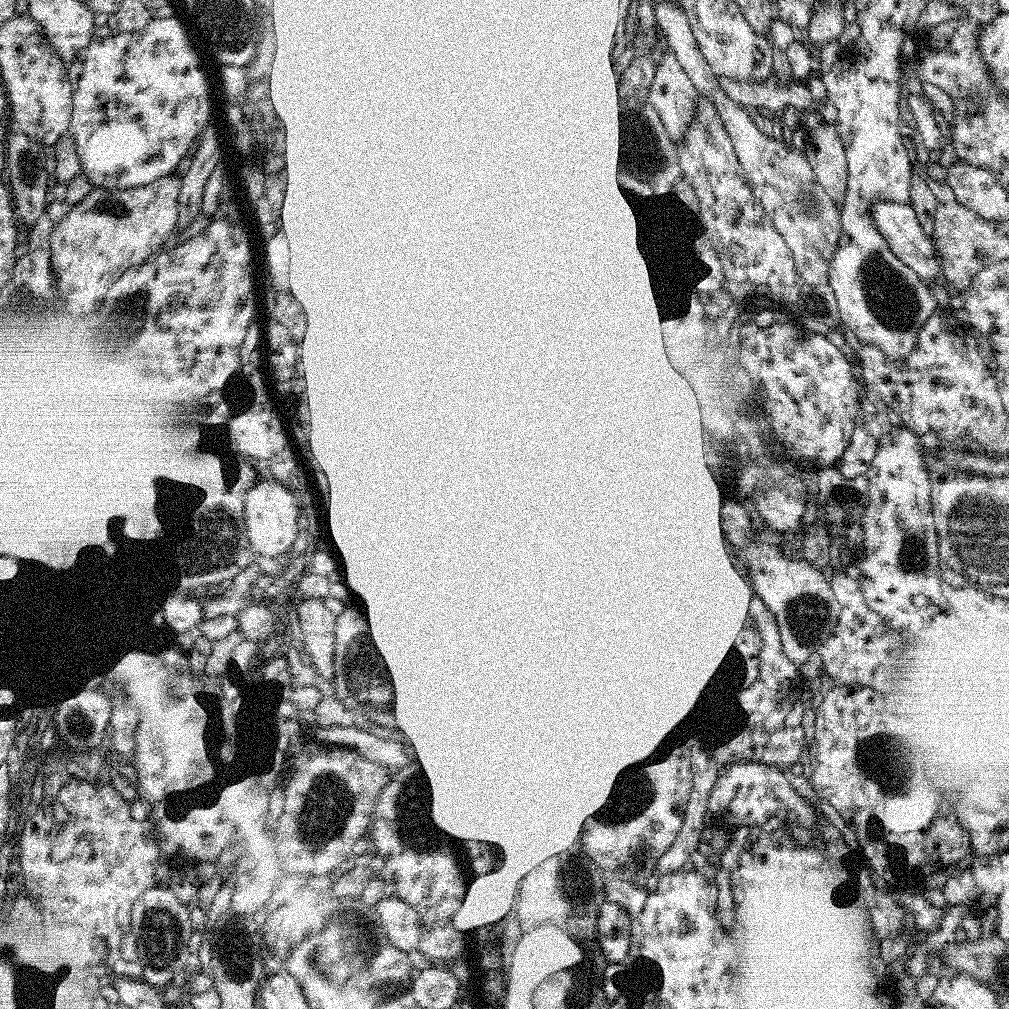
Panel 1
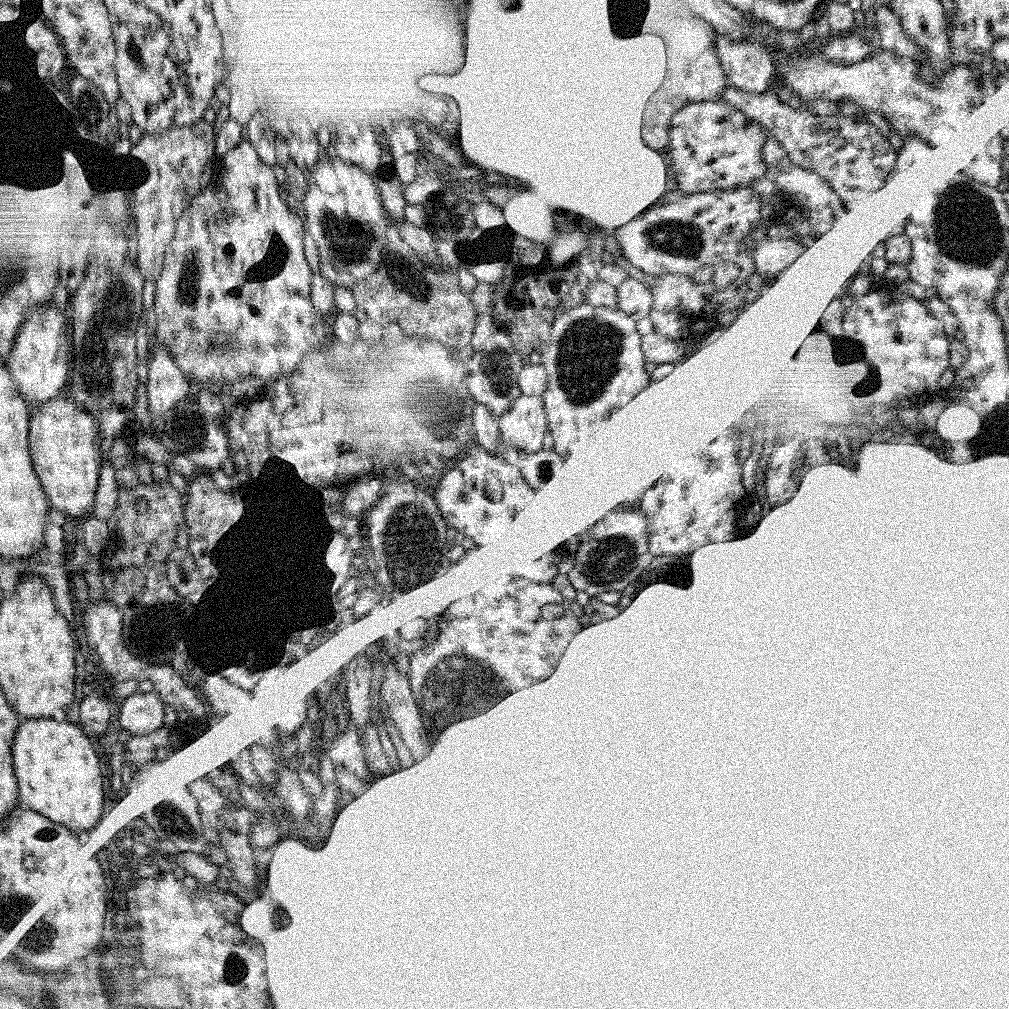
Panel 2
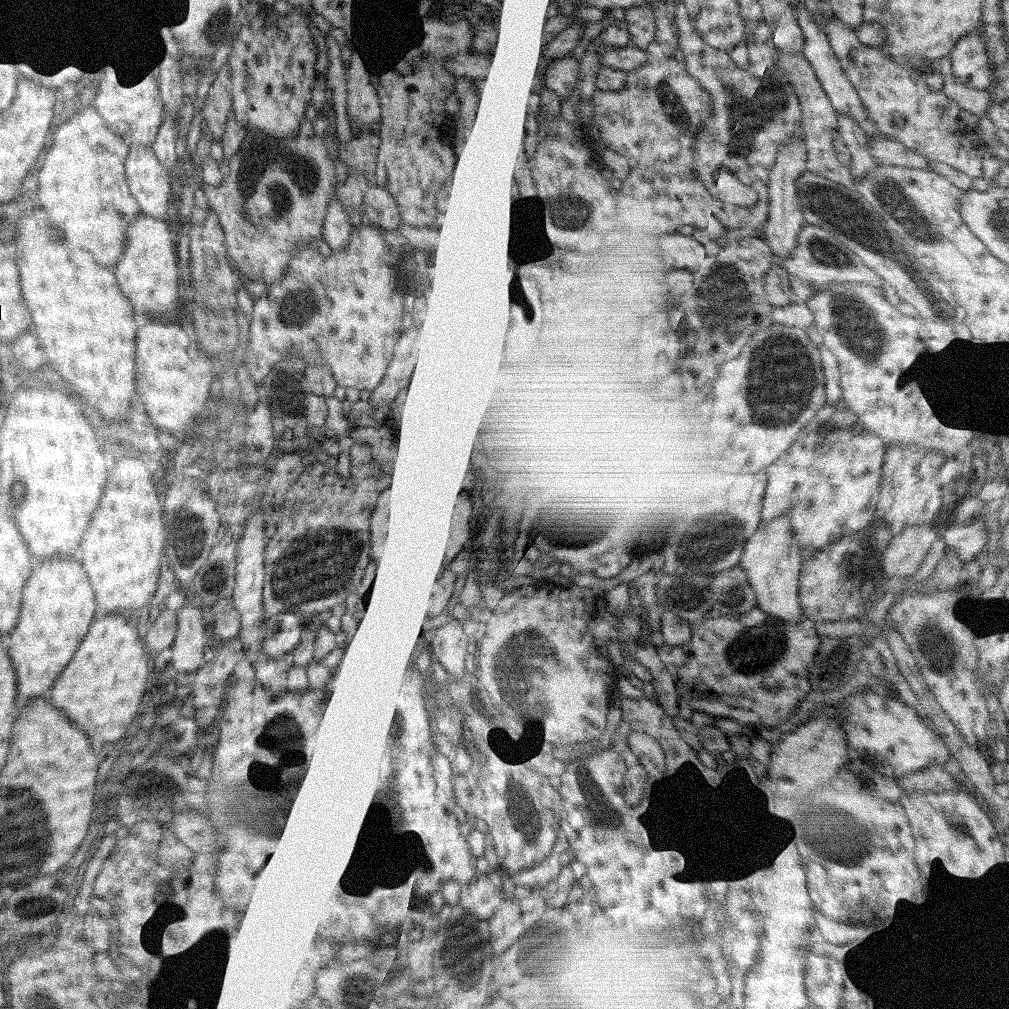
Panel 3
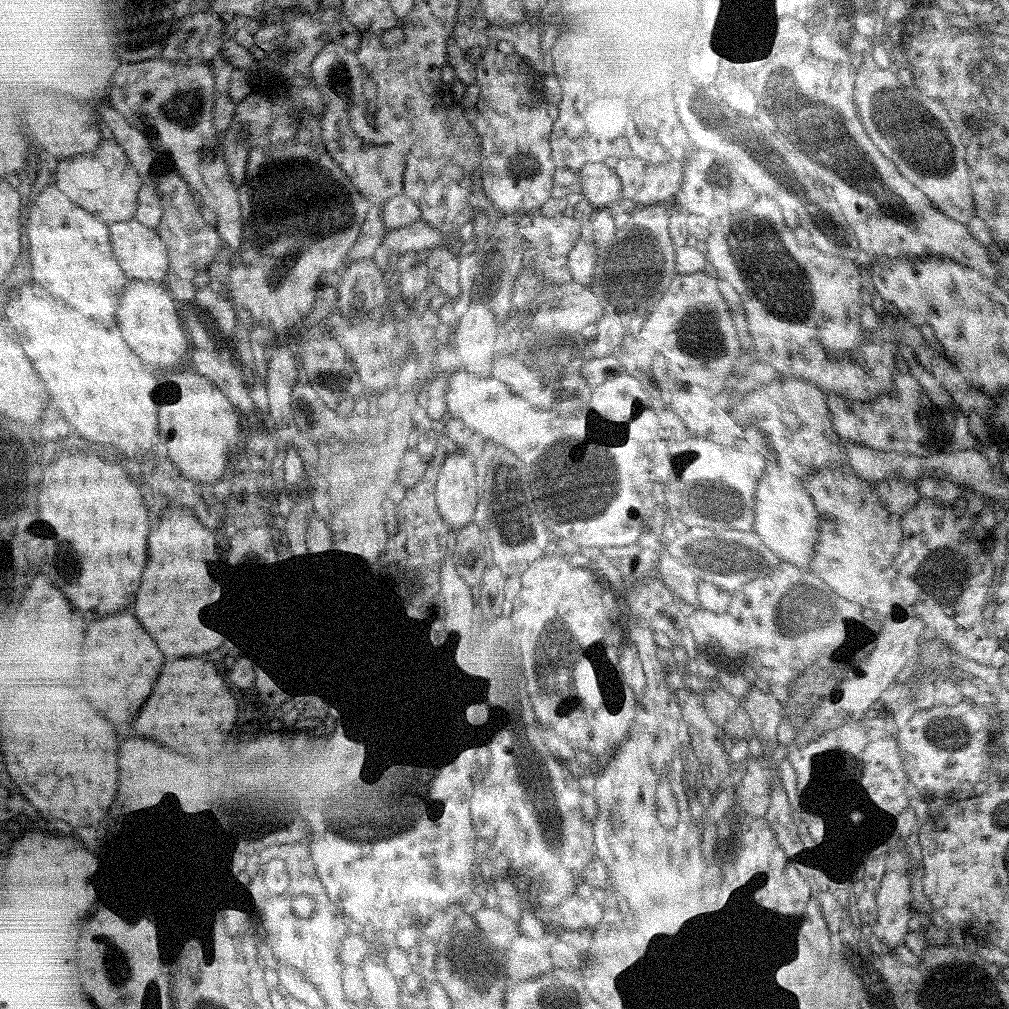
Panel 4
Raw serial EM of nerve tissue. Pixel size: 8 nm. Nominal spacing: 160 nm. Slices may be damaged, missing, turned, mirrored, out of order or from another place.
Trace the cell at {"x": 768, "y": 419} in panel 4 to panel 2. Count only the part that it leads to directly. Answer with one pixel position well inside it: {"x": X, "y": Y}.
{"x": 694, "y": 496}

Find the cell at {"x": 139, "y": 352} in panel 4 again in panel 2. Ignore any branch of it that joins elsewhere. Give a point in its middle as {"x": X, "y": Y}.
{"x": 39, "y": 353}

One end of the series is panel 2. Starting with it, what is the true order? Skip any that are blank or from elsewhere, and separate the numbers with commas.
2, 1, 3, 4

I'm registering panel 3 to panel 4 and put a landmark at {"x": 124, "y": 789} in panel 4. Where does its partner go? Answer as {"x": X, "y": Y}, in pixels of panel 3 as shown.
{"x": 11, "y": 746}

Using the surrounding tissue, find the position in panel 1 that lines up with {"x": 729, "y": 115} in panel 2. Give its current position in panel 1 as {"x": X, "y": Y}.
{"x": 702, "y": 99}

